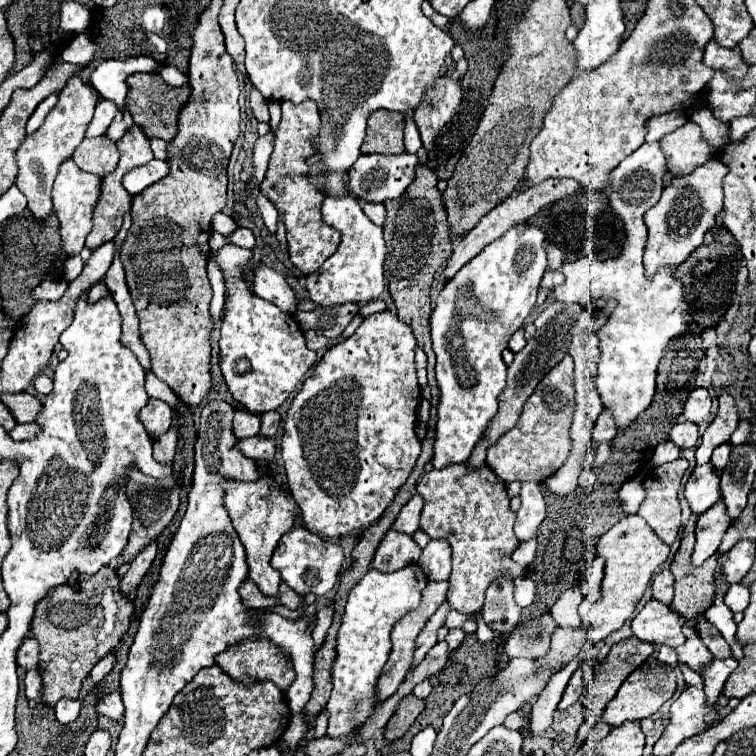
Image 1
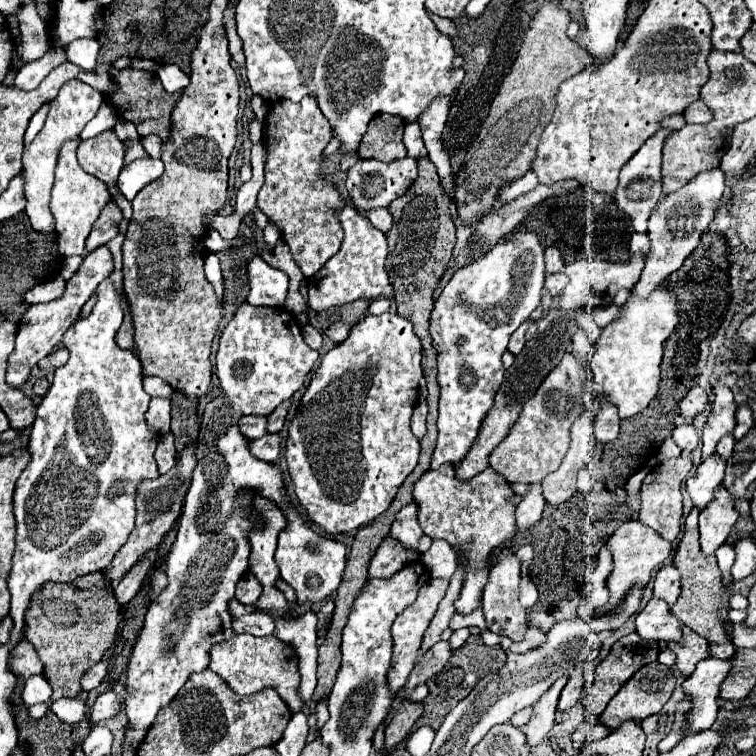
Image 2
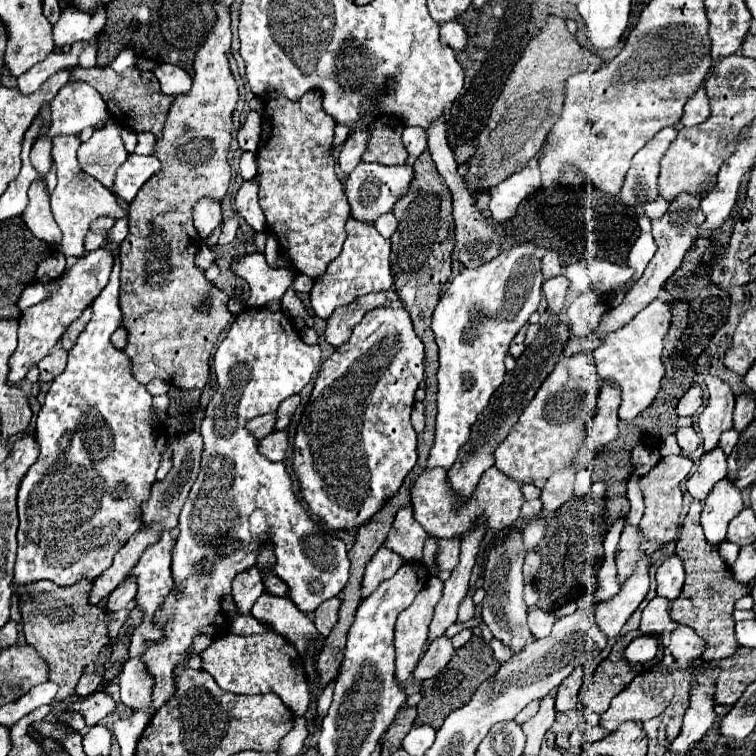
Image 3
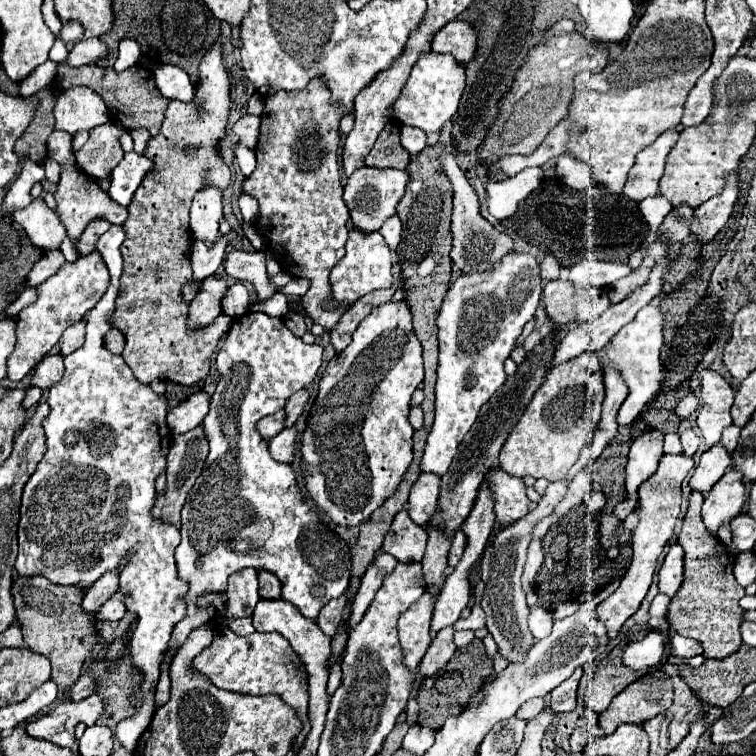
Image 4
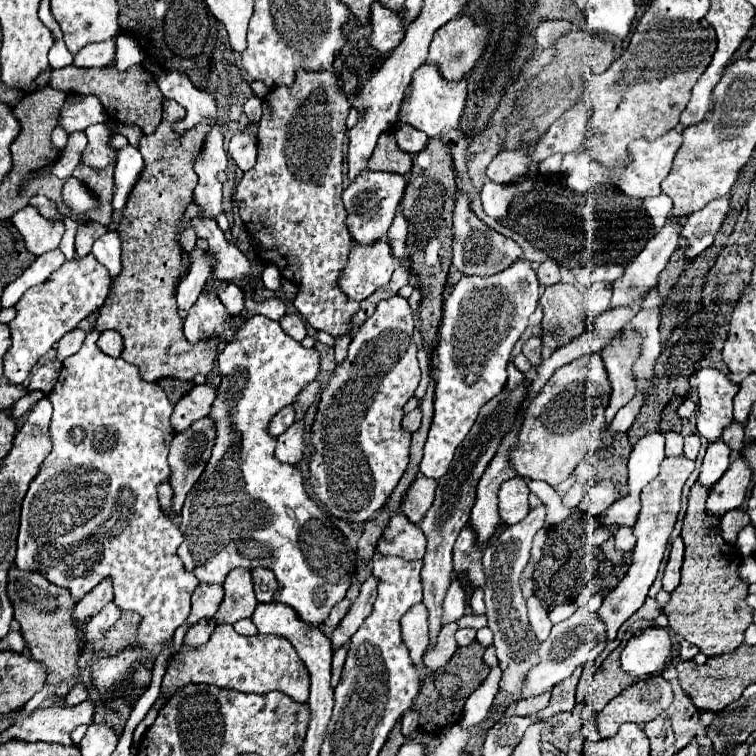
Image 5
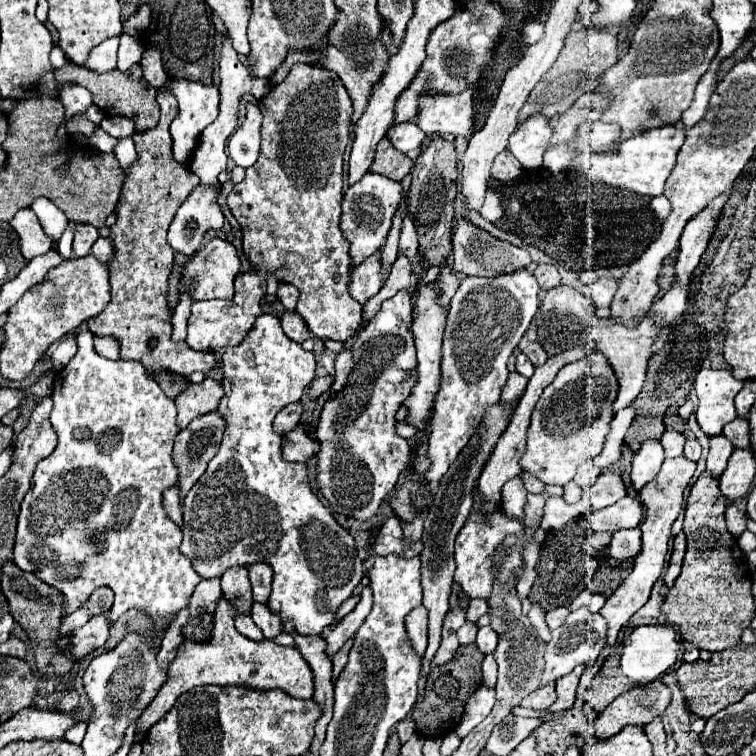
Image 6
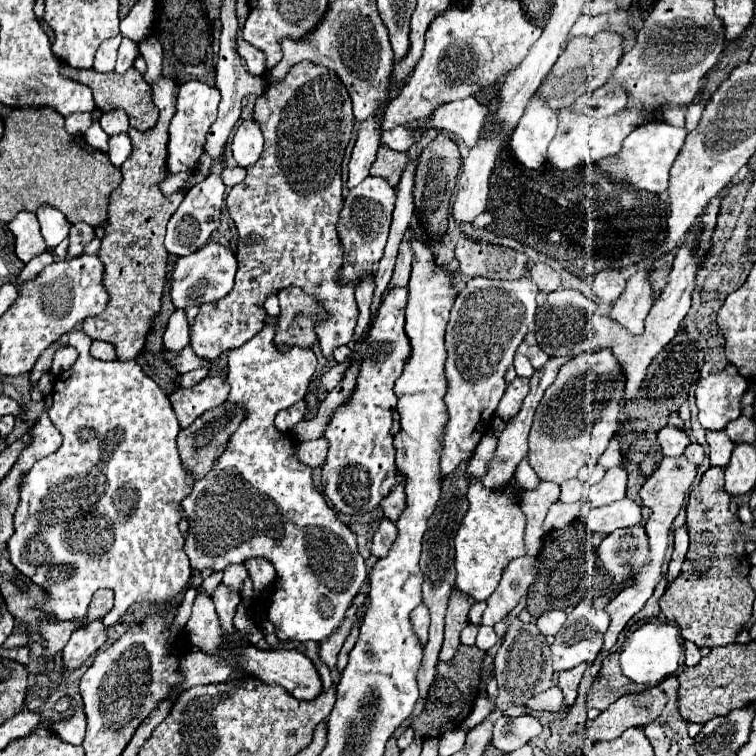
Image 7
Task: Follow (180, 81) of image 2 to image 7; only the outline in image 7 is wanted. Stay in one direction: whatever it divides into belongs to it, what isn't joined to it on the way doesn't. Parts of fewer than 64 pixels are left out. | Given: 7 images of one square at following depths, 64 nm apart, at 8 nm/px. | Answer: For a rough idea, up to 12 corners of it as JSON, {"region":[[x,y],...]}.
{"region":[[180,86],[168,128],[162,194],[188,192],[206,134],[218,88]]}

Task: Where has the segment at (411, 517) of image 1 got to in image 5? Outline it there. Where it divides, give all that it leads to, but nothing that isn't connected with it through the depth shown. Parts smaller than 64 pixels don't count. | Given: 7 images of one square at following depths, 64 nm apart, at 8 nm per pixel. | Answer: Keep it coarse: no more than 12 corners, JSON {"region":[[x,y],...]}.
{"region":[[394,512],[376,548],[380,554],[420,560],[426,538]]}

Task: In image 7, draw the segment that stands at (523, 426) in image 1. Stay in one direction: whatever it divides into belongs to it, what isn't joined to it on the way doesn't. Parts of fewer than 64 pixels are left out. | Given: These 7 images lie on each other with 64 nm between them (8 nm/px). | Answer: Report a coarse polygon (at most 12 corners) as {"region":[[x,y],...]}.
{"region":[[612,350],[560,366],[528,462],[562,484],[618,430],[626,376]]}

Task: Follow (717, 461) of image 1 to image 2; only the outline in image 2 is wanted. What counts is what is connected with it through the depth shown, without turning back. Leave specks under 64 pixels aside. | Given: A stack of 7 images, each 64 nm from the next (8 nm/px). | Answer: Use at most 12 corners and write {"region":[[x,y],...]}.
{"region":[[726,434],[718,446],[716,454],[728,458],[734,448],[734,436]]}

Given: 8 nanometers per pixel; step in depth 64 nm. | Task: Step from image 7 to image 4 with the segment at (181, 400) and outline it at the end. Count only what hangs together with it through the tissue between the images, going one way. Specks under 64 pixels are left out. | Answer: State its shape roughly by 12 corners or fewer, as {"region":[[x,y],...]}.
{"region":[[198,390],[168,412],[176,436],[202,424],[210,396]]}

